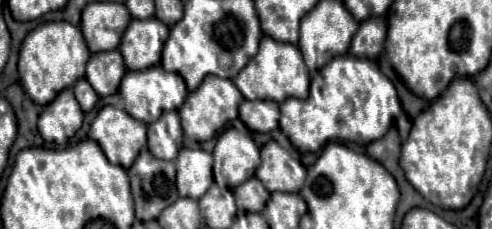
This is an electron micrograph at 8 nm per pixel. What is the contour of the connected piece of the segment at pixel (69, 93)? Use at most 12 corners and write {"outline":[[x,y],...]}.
{"outline":[[73,90],[39,116],[45,142],[65,144],[83,124]]}

